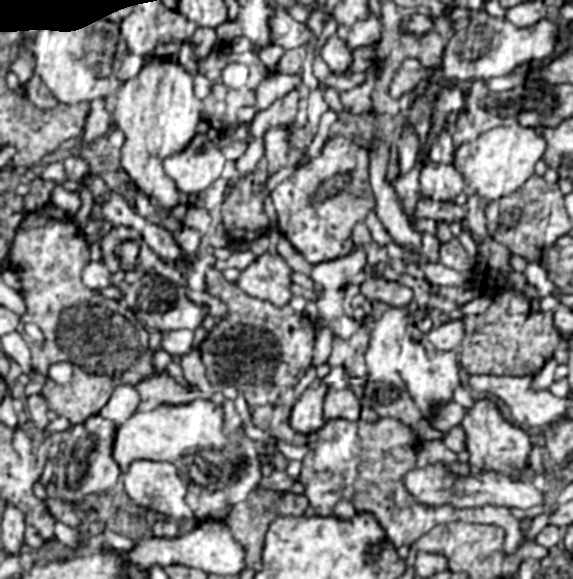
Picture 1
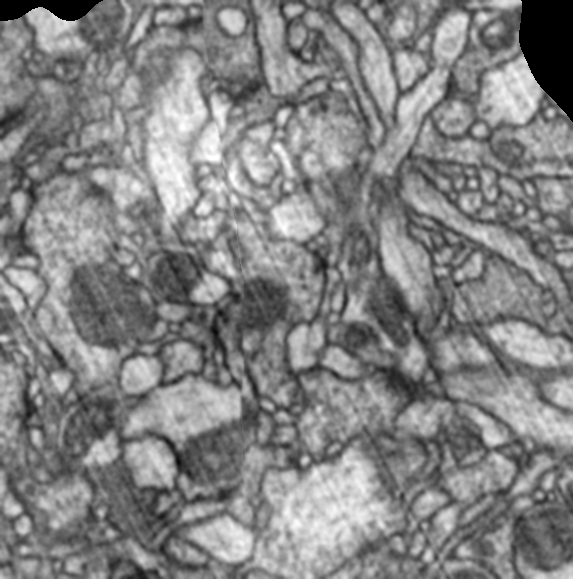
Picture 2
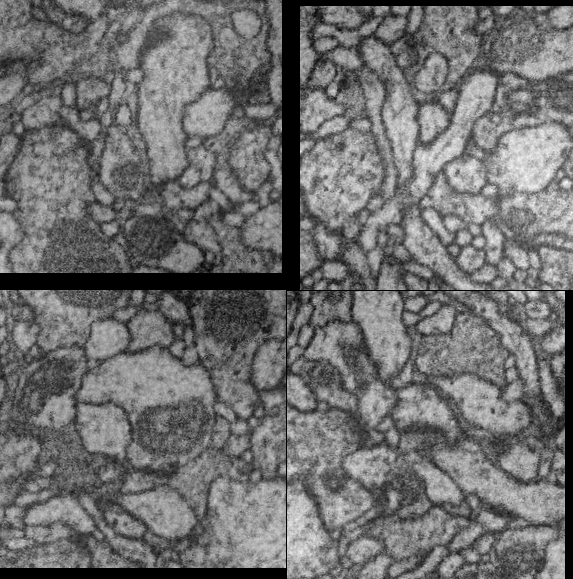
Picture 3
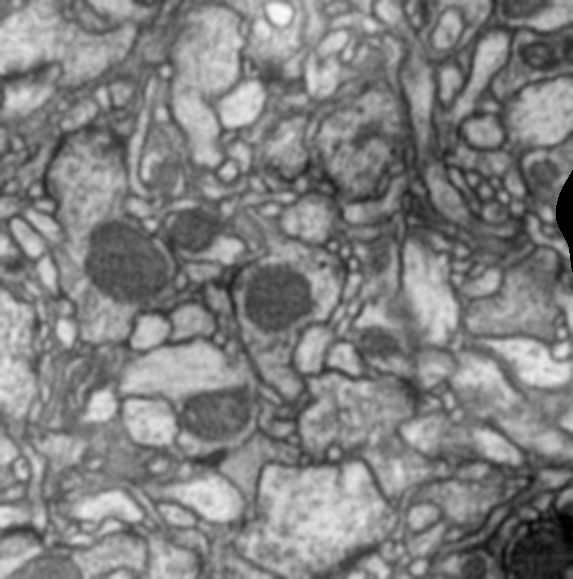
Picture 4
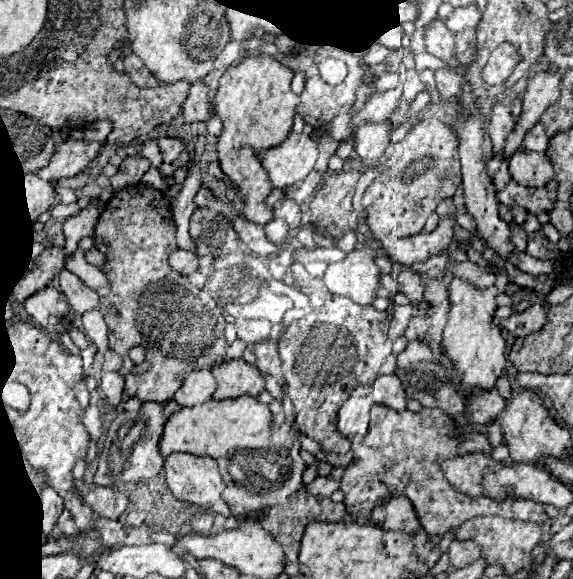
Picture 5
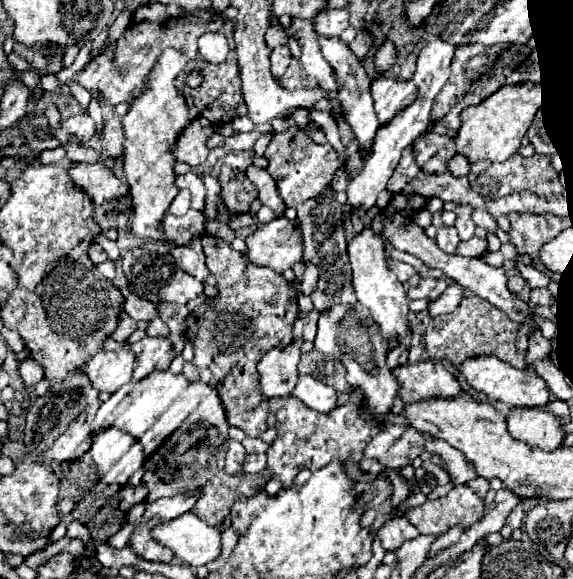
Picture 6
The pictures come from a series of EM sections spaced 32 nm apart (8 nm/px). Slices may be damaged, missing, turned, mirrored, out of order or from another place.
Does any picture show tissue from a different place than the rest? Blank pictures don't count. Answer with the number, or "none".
none

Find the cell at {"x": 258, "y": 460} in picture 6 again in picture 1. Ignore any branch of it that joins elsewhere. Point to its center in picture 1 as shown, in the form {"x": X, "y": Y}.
{"x": 278, "y": 481}

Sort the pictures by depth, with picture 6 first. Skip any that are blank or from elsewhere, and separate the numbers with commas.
6, 2, 3, 4, 5, 1

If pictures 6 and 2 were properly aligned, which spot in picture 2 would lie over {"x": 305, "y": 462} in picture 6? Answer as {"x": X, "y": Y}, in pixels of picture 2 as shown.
{"x": 337, "y": 432}

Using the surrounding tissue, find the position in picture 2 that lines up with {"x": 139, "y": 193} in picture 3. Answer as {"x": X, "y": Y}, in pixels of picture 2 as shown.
{"x": 155, "y": 230}

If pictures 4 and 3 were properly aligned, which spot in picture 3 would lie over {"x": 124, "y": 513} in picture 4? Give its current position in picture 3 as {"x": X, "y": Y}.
{"x": 72, "y": 520}

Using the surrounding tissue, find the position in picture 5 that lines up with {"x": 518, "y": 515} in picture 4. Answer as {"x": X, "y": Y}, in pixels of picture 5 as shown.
{"x": 561, "y": 553}

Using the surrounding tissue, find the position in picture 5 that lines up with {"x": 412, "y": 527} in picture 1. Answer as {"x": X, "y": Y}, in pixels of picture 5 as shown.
{"x": 446, "y": 518}

